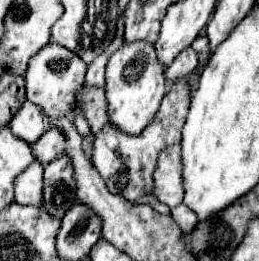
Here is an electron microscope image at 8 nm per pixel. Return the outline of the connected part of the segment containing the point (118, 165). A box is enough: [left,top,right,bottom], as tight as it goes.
[92,86,190,202]

